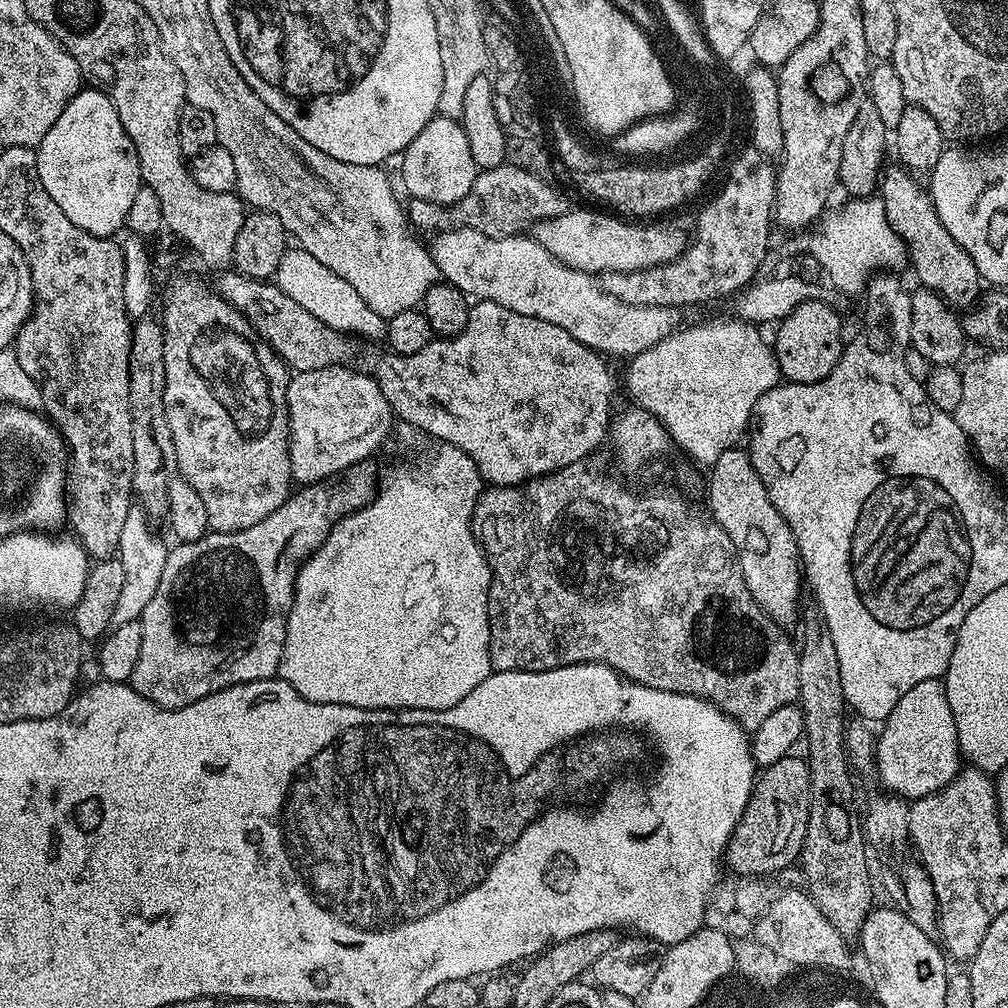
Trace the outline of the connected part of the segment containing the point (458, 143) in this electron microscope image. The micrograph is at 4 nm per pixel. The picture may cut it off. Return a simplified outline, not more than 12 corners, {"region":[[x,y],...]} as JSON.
{"region":[[433,116],[398,163],[407,195],[463,202],[478,171],[463,123]]}

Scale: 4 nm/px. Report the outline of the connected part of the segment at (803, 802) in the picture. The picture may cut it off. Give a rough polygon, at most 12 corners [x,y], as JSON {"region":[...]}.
{"region":[[808,761],[759,773],[725,848],[740,878],[799,857]]}

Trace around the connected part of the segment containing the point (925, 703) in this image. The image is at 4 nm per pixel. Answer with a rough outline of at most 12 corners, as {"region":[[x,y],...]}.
{"region":[[940,680],[902,694],[874,764],[908,802],[945,788],[962,757]]}

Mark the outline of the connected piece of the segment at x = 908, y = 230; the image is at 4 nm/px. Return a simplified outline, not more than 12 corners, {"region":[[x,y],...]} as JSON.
{"region":[[903,167],[878,196],[923,287],[971,307],[982,281]]}

